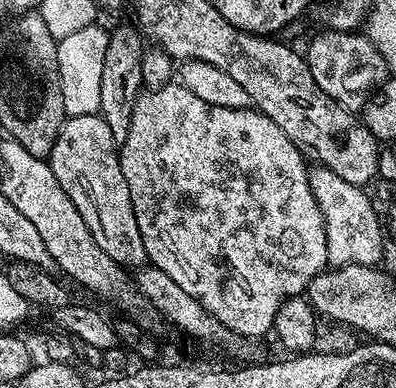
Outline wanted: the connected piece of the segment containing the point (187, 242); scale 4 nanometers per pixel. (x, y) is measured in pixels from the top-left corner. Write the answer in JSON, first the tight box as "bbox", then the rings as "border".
{"bbox":[118,84,328,340],"border":[[[168,84],[156,90],[144,89],[133,104],[133,120],[129,120],[129,132],[118,151],[121,172],[125,172],[125,184],[129,184],[129,200],[133,200],[133,216],[137,216],[144,241],[146,261],[165,272],[165,276],[175,283],[181,284],[181,288],[185,288],[185,292],[196,298],[210,314],[217,316],[225,328],[242,335],[245,340],[259,338],[262,334],[270,335],[283,301],[296,292],[306,291],[308,284],[322,270],[328,269],[325,220],[309,184],[308,159],[302,150],[296,148],[293,140],[289,140],[289,136],[285,136],[285,132],[281,132],[281,128],[277,128],[277,124],[273,124],[273,120],[260,110],[221,108],[217,104],[208,104],[206,100],[201,100],[201,96],[193,96],[193,92],[181,84]]]}

